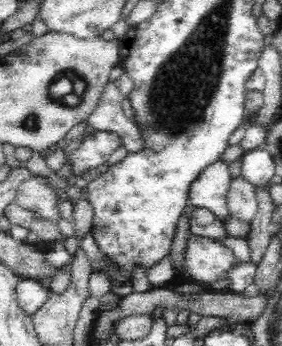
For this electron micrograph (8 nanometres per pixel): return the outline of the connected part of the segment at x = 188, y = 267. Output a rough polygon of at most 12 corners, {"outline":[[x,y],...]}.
{"outline":[[191,235],[182,253],[190,283],[228,279],[231,248]]}

